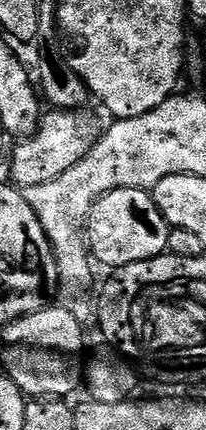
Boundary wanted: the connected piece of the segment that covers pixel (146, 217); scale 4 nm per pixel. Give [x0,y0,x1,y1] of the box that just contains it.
[87,188,169,268]

